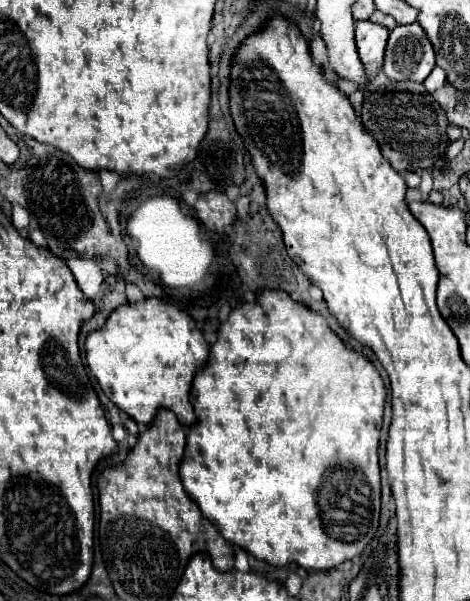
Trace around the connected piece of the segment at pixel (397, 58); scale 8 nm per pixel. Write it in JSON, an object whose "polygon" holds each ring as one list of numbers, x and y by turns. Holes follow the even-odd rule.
{"polygon":[[418,22,408,26,396,26,390,32,390,40,386,46,386,58,384,58,384,74,392,80,412,80,412,82,424,82,428,92,434,92,446,84,446,72,436,66,434,60,434,48,430,46,430,40,426,38,426,32],[430,74,430,76,428,76]]}

